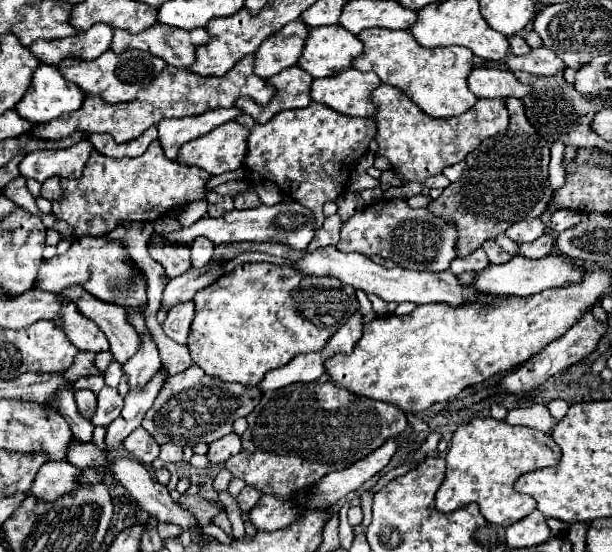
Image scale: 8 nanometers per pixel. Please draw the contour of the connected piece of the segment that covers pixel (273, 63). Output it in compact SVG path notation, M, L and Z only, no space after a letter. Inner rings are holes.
M292 21L280 31L262 41L262 47L254 53L254 73L268 79L292 65L302 55L308 27L302 21Z

